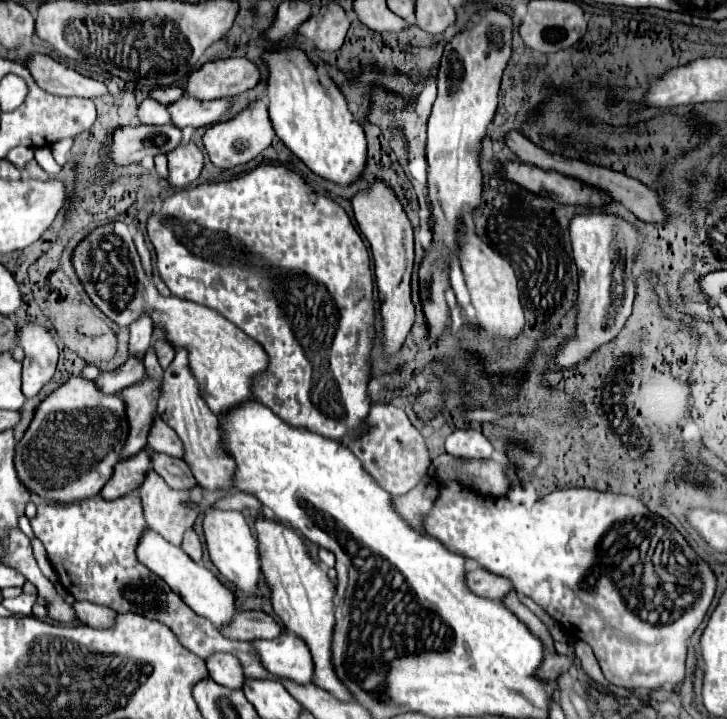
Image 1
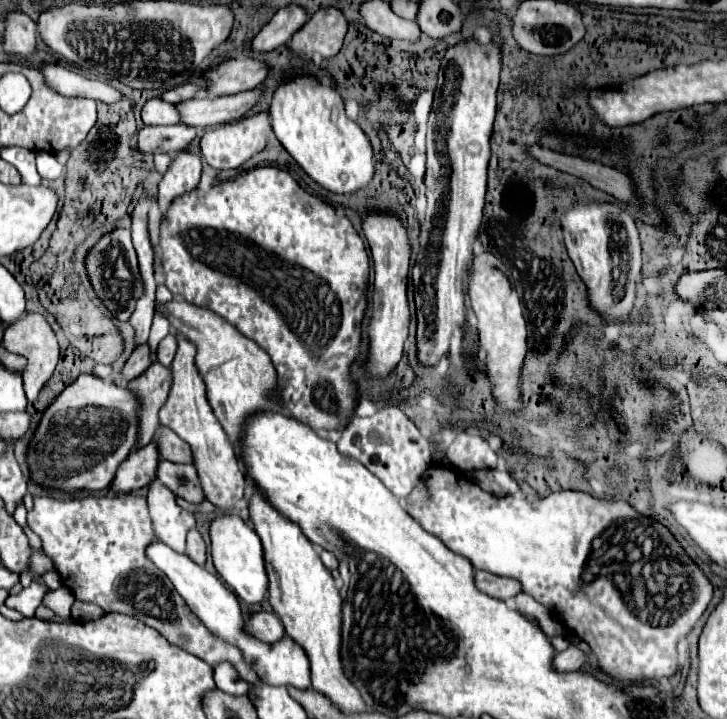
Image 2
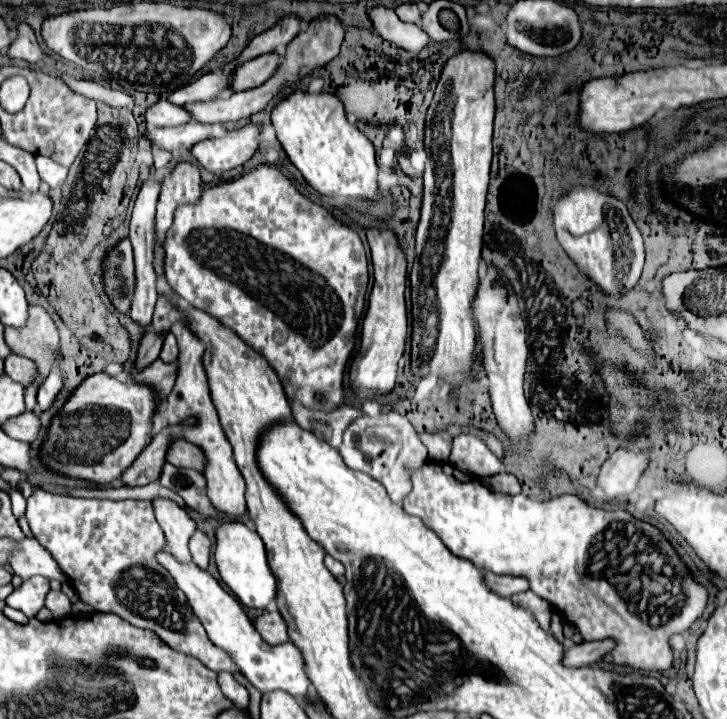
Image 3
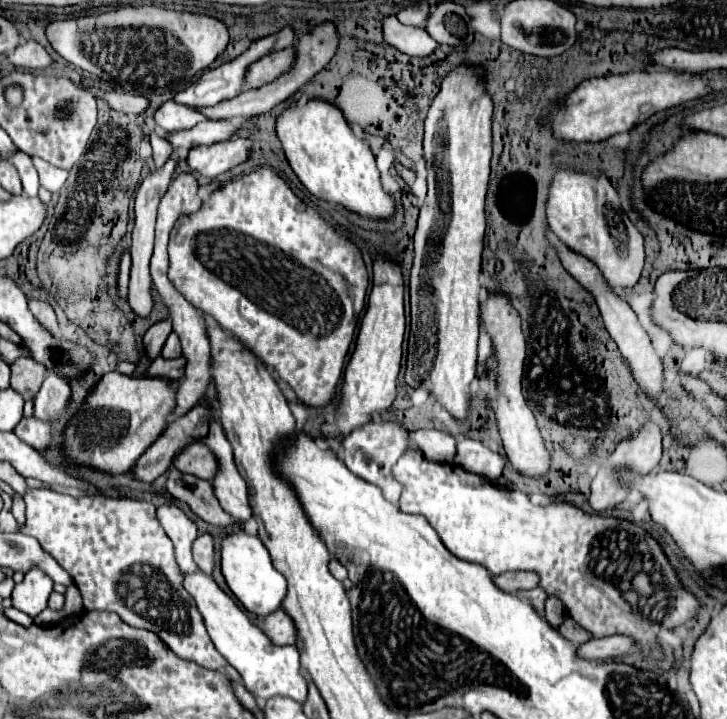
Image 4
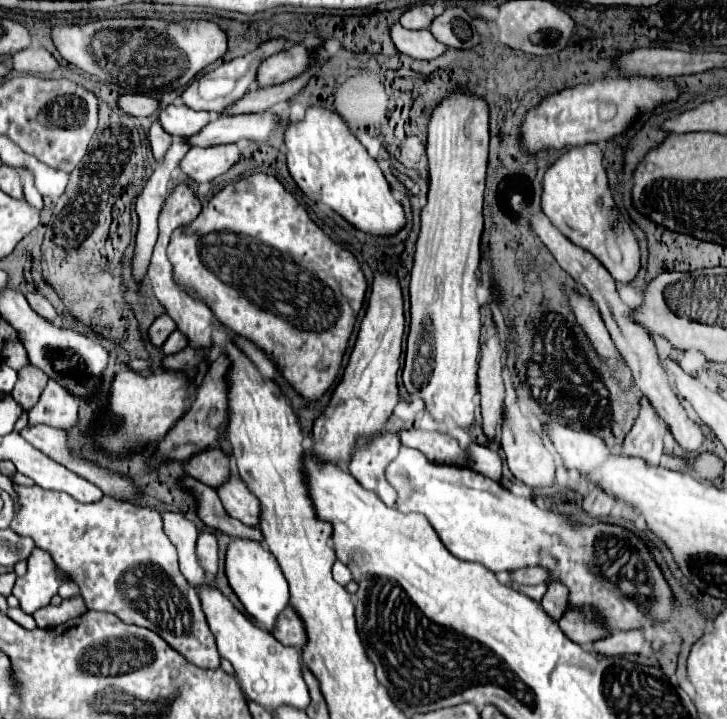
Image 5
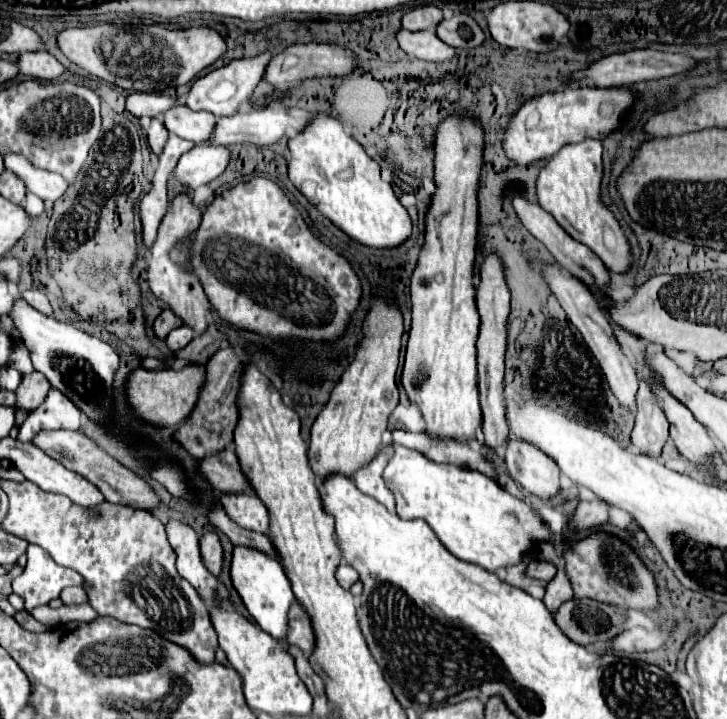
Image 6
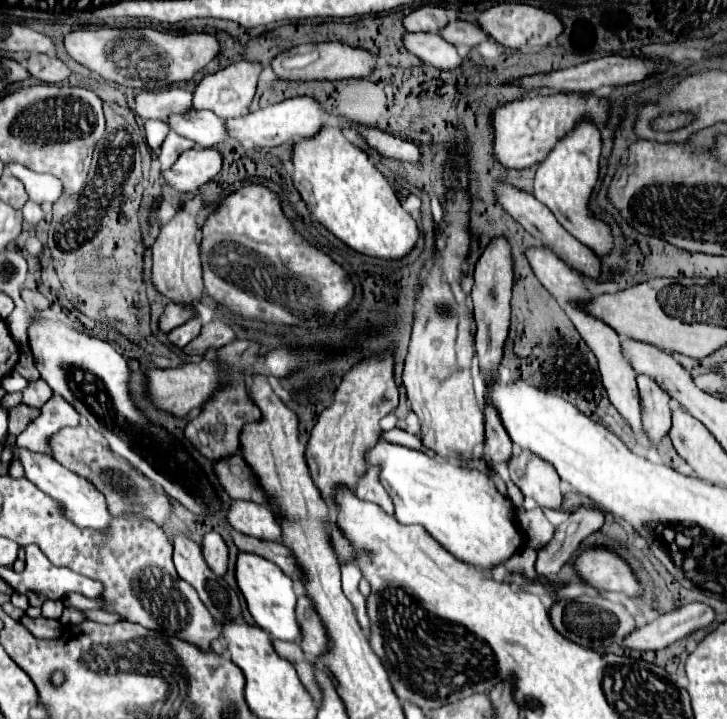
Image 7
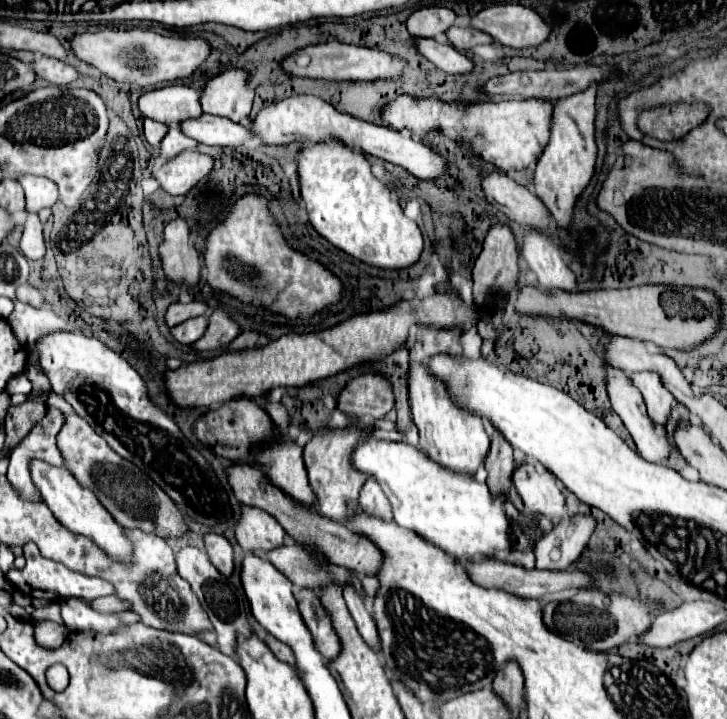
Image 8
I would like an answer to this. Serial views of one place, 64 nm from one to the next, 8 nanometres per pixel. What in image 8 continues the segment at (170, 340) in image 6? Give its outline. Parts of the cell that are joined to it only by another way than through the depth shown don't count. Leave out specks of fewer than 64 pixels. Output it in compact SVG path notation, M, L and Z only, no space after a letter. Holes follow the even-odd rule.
M198 316L198 318L190 318L184 320L182 324L172 328L172 336L182 342L182 344L194 344L196 340L200 340L200 336L206 332L208 328L208 318Z

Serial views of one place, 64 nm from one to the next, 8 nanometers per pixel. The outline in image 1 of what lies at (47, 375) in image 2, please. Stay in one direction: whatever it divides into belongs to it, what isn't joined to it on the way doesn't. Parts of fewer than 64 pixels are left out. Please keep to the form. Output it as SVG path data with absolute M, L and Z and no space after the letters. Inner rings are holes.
M18 322L16 340L26 354L22 368L22 392L26 398L32 398L54 376L58 346L46 326L38 322Z

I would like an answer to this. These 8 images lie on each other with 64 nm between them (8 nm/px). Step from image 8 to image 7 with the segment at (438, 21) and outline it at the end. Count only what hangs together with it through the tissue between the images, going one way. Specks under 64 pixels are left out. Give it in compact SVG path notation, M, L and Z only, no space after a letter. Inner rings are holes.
M422 6L404 18L406 32L440 32L450 22L446 8Z

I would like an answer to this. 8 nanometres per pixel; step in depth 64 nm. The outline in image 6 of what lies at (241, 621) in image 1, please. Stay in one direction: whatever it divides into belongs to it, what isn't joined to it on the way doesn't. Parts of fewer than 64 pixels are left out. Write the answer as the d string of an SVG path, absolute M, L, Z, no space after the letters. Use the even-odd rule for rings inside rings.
M294 602L290 606L290 624L292 626L286 642L298 646L306 656L310 656L310 652L314 652L316 646L316 634L312 628L312 620L300 602Z

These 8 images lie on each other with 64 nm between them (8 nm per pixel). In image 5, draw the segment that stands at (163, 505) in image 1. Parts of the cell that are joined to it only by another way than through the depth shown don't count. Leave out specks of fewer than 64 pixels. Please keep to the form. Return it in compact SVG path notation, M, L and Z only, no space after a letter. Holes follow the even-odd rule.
M166 512L162 516L162 520L164 520L166 536L178 550L180 572L184 574L184 578L196 588L200 588L202 584L210 584L216 588L216 584L206 578L204 568L200 568L200 564L198 564L198 556L196 556L198 530L196 530L196 526L190 520L186 520L182 514L174 514L174 512Z

